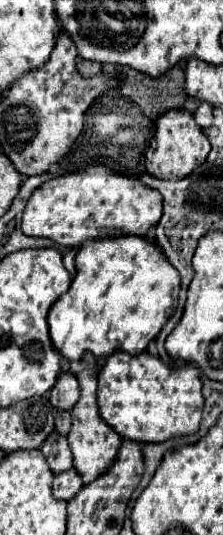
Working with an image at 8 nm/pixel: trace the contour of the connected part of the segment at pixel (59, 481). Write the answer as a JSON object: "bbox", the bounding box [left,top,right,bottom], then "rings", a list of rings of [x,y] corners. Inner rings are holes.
{"bbox":[54,467,82,499],"rings":[[[74,467],[68,469],[66,473],[58,473],[54,475],[54,497],[58,499],[72,499],[82,487],[82,477],[78,477],[78,473],[74,473]]]}

